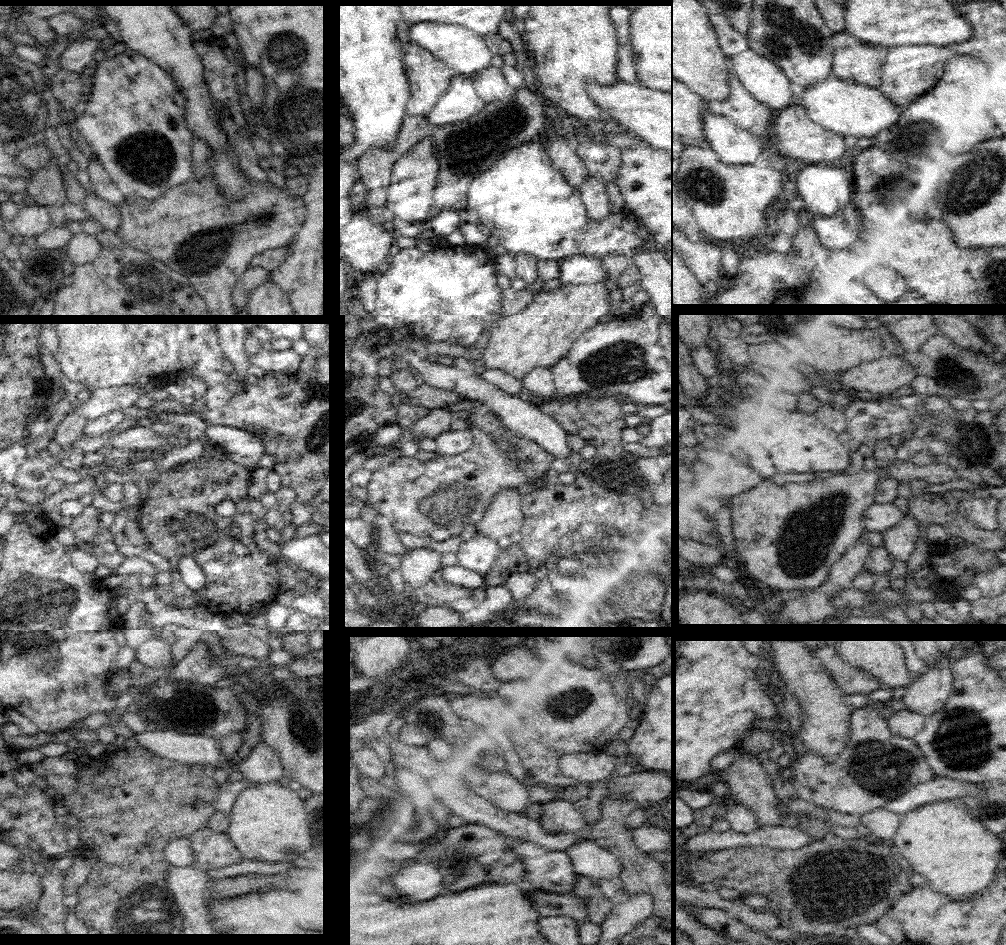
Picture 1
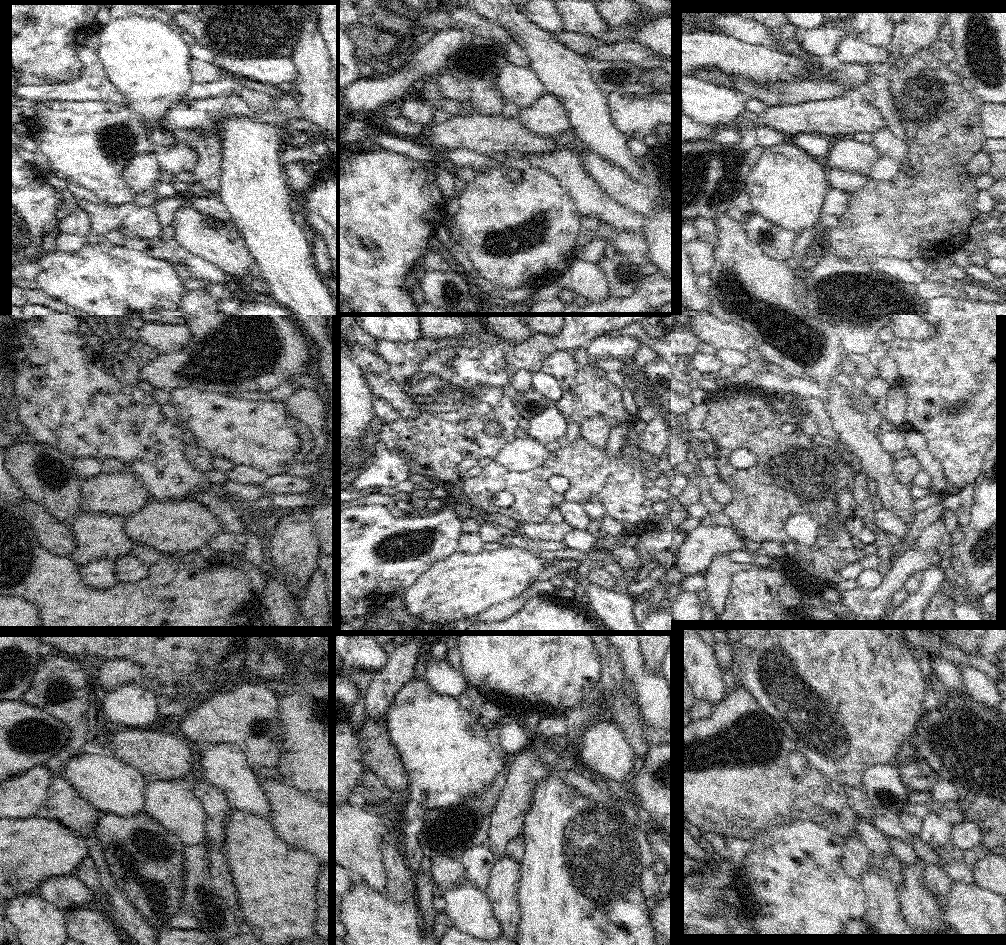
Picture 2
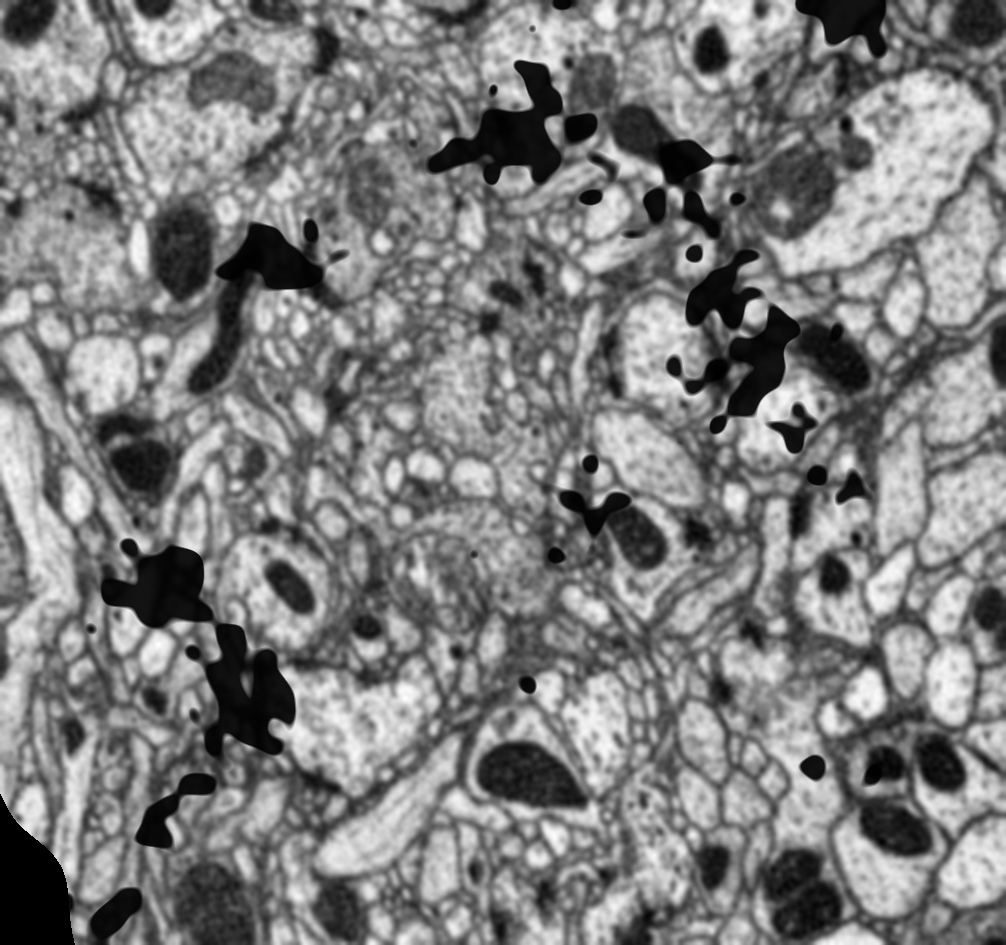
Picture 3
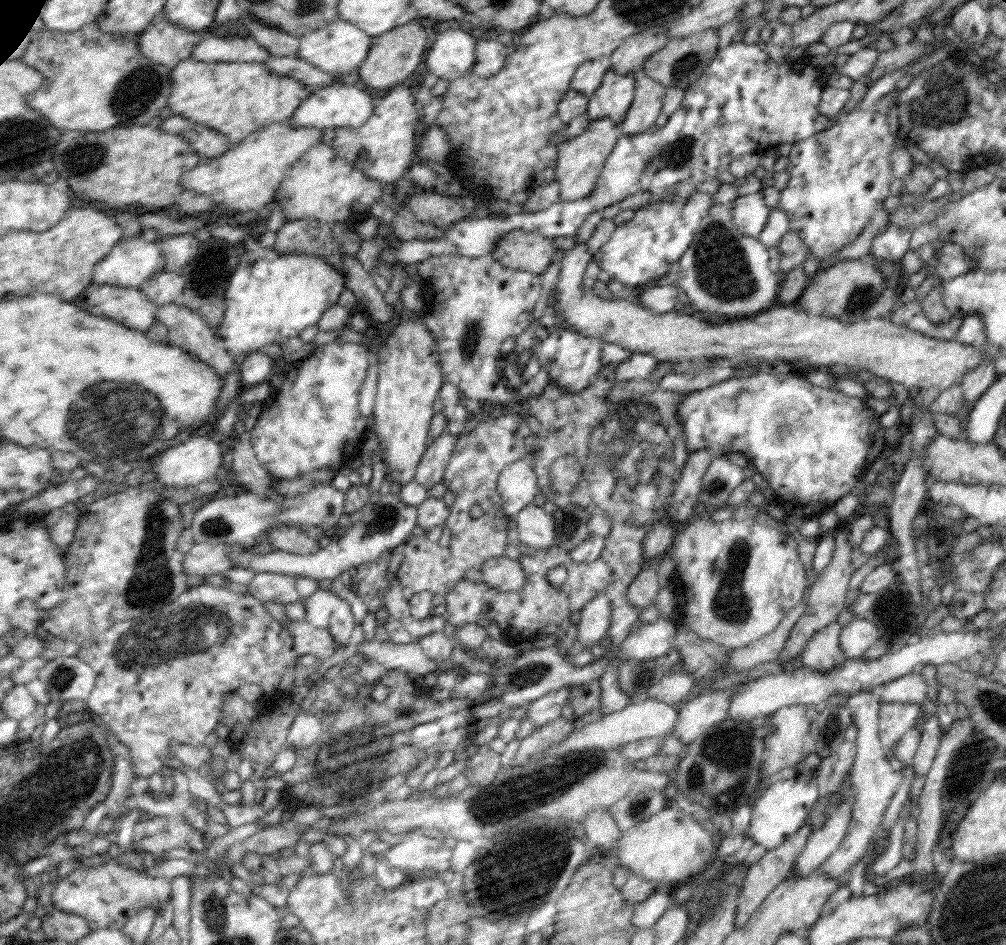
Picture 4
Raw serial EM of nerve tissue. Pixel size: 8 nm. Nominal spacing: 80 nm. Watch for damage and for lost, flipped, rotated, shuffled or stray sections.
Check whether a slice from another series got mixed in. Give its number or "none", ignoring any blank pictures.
none

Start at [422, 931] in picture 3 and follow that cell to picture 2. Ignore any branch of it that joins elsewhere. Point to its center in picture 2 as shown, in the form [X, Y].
[140, 174]

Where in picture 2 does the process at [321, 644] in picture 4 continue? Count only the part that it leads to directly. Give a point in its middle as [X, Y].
[718, 577]

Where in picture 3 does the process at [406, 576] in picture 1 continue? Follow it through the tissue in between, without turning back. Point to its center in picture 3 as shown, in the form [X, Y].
[405, 417]

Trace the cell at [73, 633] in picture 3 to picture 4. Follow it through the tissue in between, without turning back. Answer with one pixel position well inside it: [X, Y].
[896, 718]

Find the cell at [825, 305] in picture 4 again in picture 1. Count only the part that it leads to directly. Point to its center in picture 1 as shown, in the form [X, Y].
[876, 653]

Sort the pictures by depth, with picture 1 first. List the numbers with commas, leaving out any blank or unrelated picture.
1, 3, 2, 4

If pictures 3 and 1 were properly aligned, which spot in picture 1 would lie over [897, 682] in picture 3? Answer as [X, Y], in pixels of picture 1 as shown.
[818, 157]

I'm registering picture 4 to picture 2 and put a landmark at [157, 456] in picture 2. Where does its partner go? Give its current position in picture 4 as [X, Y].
[653, 162]

